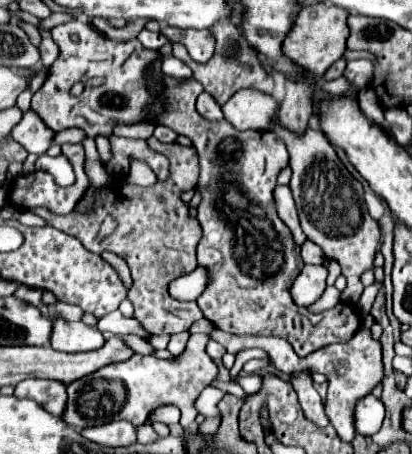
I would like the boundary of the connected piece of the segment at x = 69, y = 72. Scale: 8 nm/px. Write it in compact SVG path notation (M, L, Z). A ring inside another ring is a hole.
M75 19L75 21L71 21L71 23L65 23L65 25L53 27L53 29L51 29L51 35L53 35L53 41L59 45L59 57L57 57L57 61L49 67L49 73L47 73L47 79L45 79L43 87L33 95L31 109L33 109L33 111L43 119L43 123L45 123L47 127L51 127L55 133L57 133L57 131L63 131L63 129L69 129L69 127L81 127L81 129L87 133L87 137L99 137L99 135L109 137L109 135L113 133L113 127L119 125L119 123L131 125L131 123L141 123L141 121L153 121L155 125L165 125L165 127L173 129L177 135L185 135L185 137L189 137L189 139L193 141L193 147L197 149L197 155L199 155L199 169L201 169L201 177L197 179L197 185L195 185L195 191L201 193L201 203L199 203L199 207L197 207L197 221L199 221L199 225L201 225L201 229L203 229L203 237L201 237L201 241L199 241L199 245L197 245L197 263L199 263L199 267L205 267L207 273L209 273L209 283L207 283L205 291L201 293L201 297L197 299L197 305L201 307L203 315L205 315L209 321L213 321L219 329L223 329L223 331L227 331L227 333L235 333L235 335L277 335L277 337L283 337L283 339L287 339L287 341L293 345L293 349L295 349L295 353L297 353L299 357L307 357L309 353L313 353L313 351L317 351L317 349L321 349L321 347L327 347L327 345L331 345L331 343L345 343L347 339L351 339L351 337L355 335L355 331L359 329L359 317L357 317L357 313L355 313L355 309L353 309L351 305L339 303L335 309L329 309L329 311L323 311L323 313L319 313L319 315L313 315L313 313L309 313L309 311L299 313L297 309L305 309L305 307L297 307L297 305L293 303L293 299L291 299L289 287L291 287L293 279L301 273L301 269L303 269L305 263L303 263L303 259L301 259L301 247L297 247L297 245L293 243L293 237L289 235L287 225L285 225L285 223L279 219L279 215L277 215L275 199L273 199L273 191L275 191L275 187L277 187L277 175L281 173L281 169L283 169L283 167L287 165L287 161L289 161L289 153L287 153L285 143L283 143L275 133L271 133L271 131L263 131L263 133L261 133L261 131L253 131L253 129L251 129L251 131L237 131L237 129L233 129L229 123L215 123L215 121L203 119L203 117L197 113L197 109L195 109L195 97L201 93L203 87L201 87L201 83L195 81L195 79L185 79L185 81L183 81L183 79L175 79L175 77L167 77L167 75L165 75L165 77L163 77L165 91L163 91L161 95L153 95L153 93L149 91L149 95L147 95L147 69L151 67L151 63L155 63L157 59L161 59L161 53L159 53L159 51L153 51L153 49L145 49L137 39L127 41L127 43L113 41L113 39L101 35L93 25L83 23L83 21L79 21L79 19ZM77 83L83 83L81 95L73 95L73 93L71 93L73 85L77 85Z

